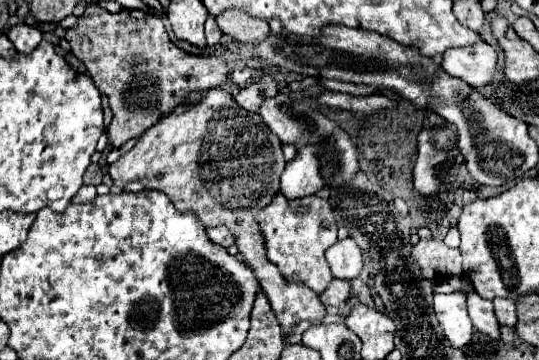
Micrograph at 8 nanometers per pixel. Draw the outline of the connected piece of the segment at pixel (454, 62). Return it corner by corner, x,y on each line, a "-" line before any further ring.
486,42
466,48
448,48
442,54
442,68
474,88
486,86
494,78
496,50

